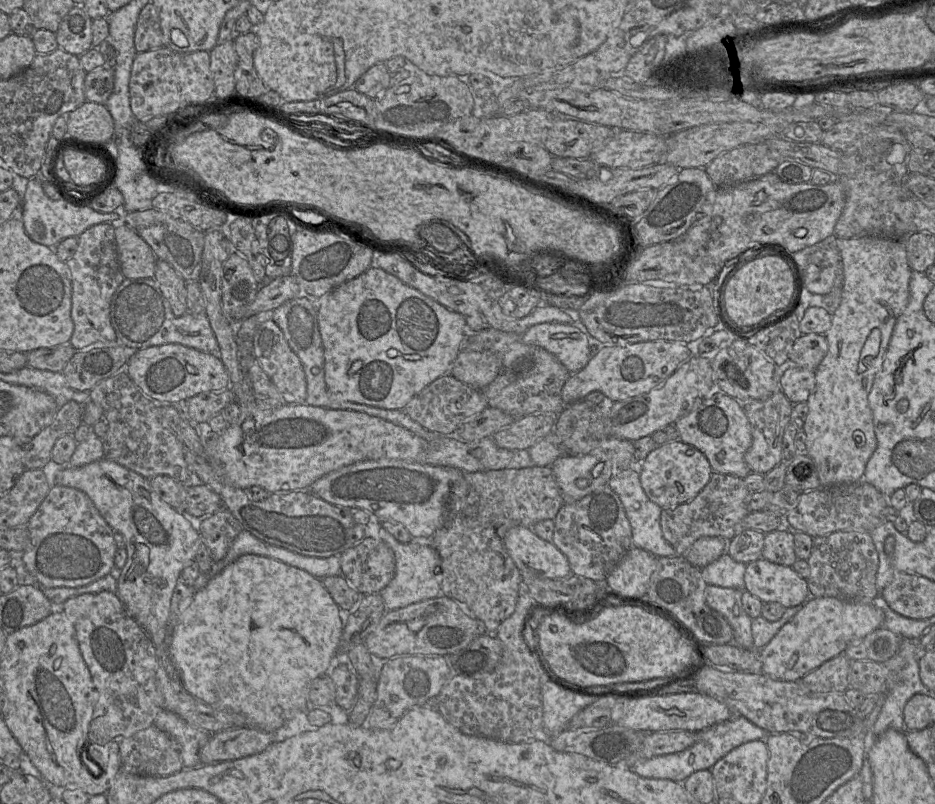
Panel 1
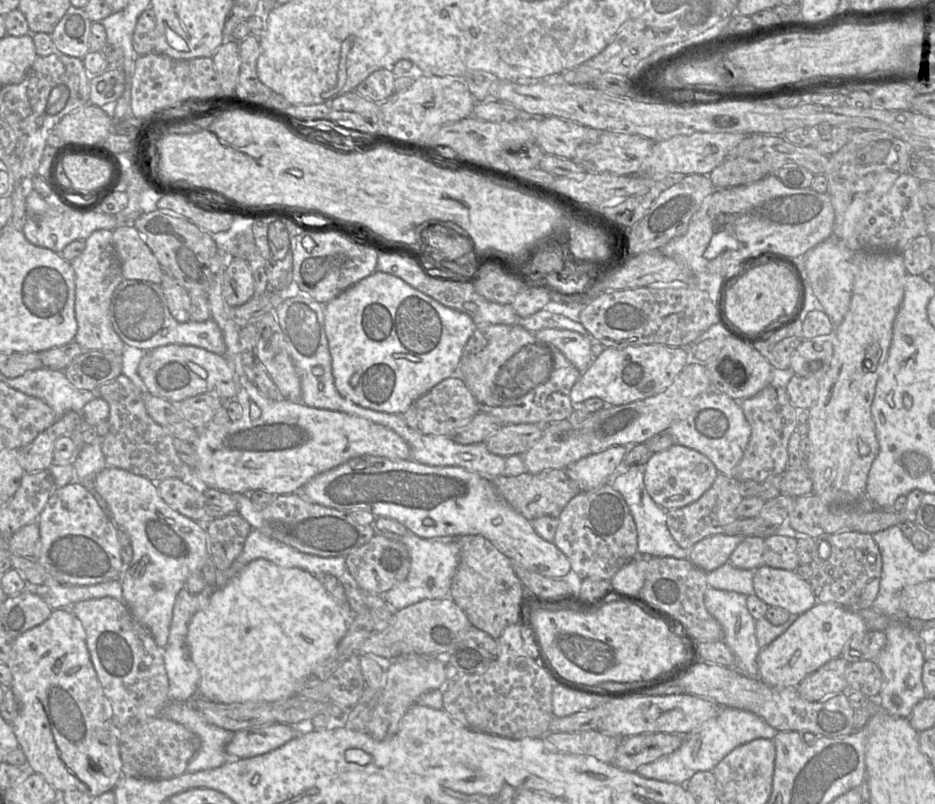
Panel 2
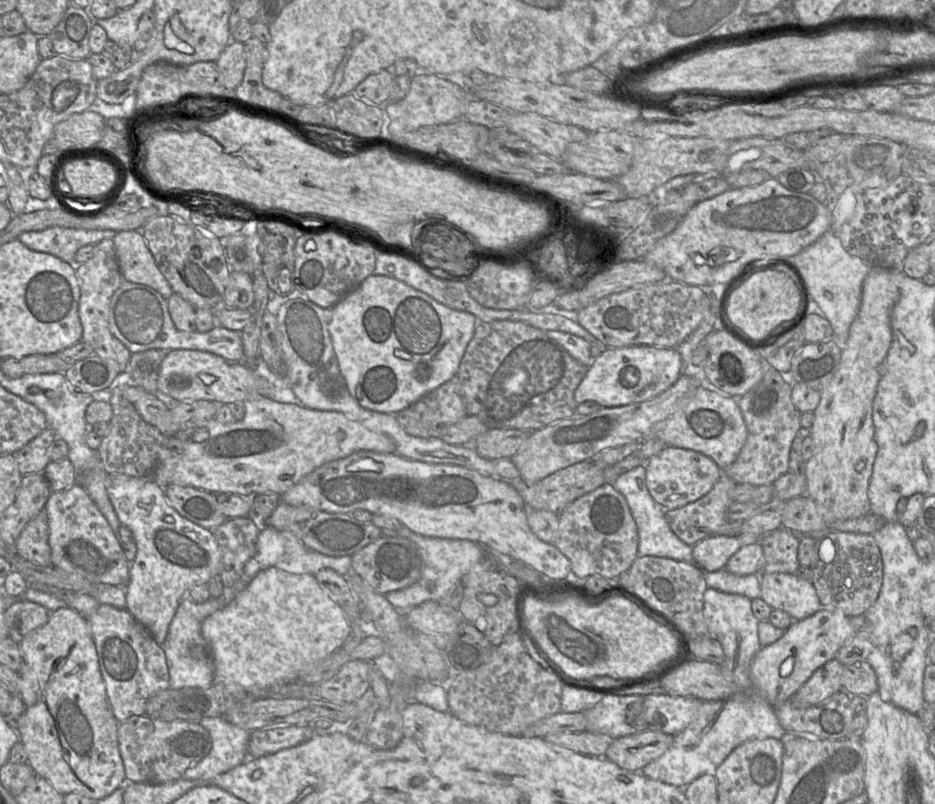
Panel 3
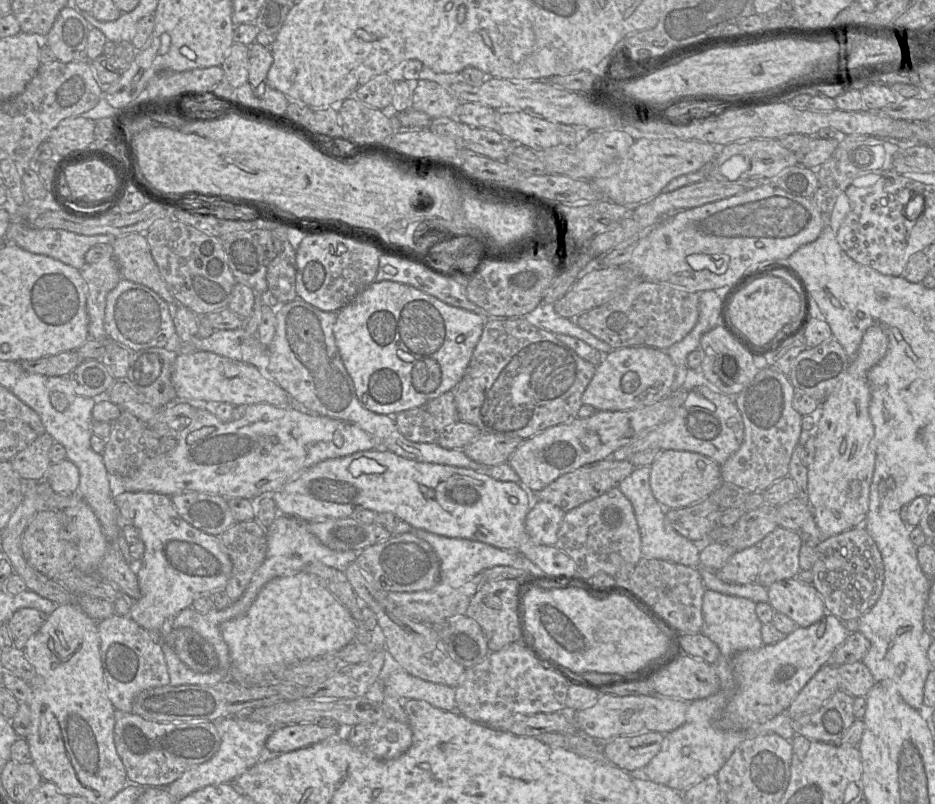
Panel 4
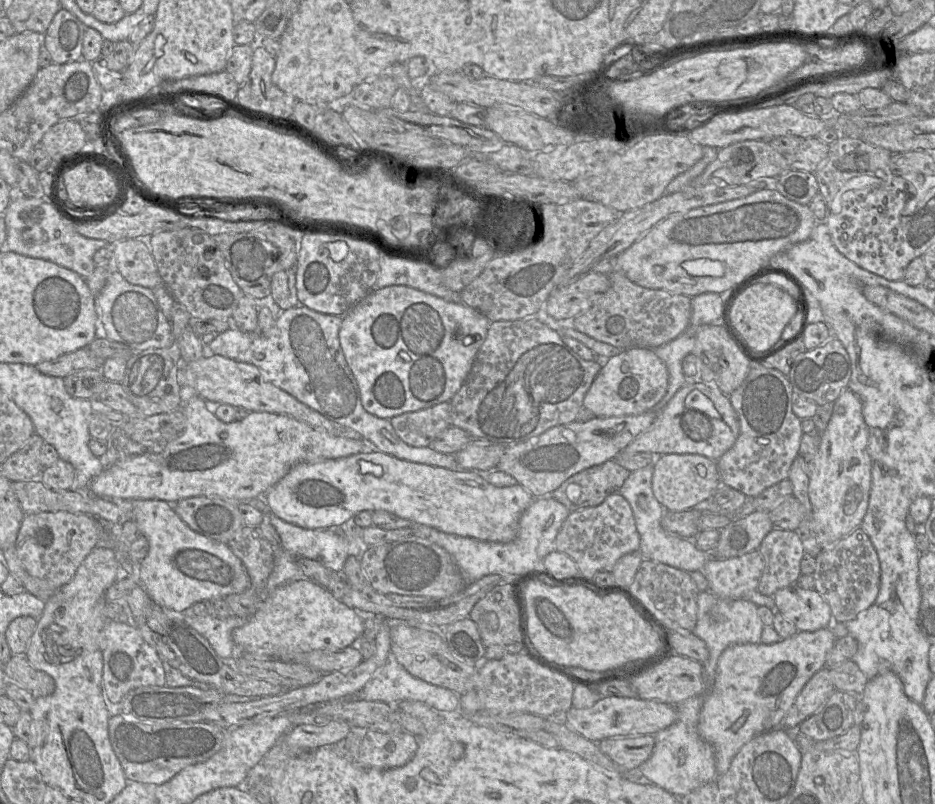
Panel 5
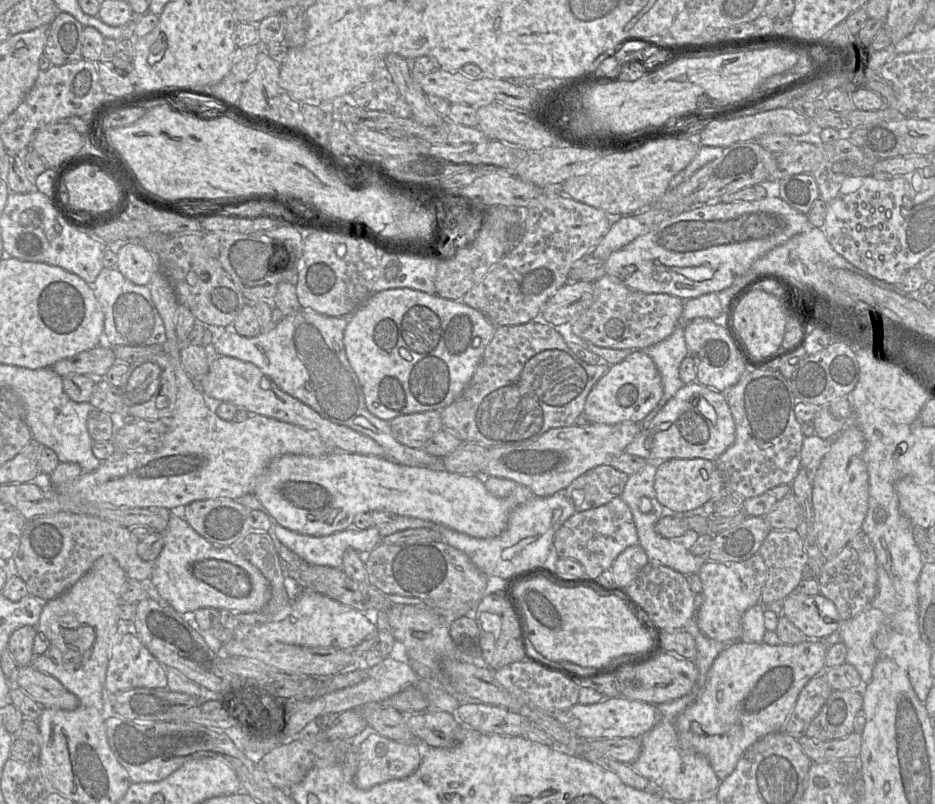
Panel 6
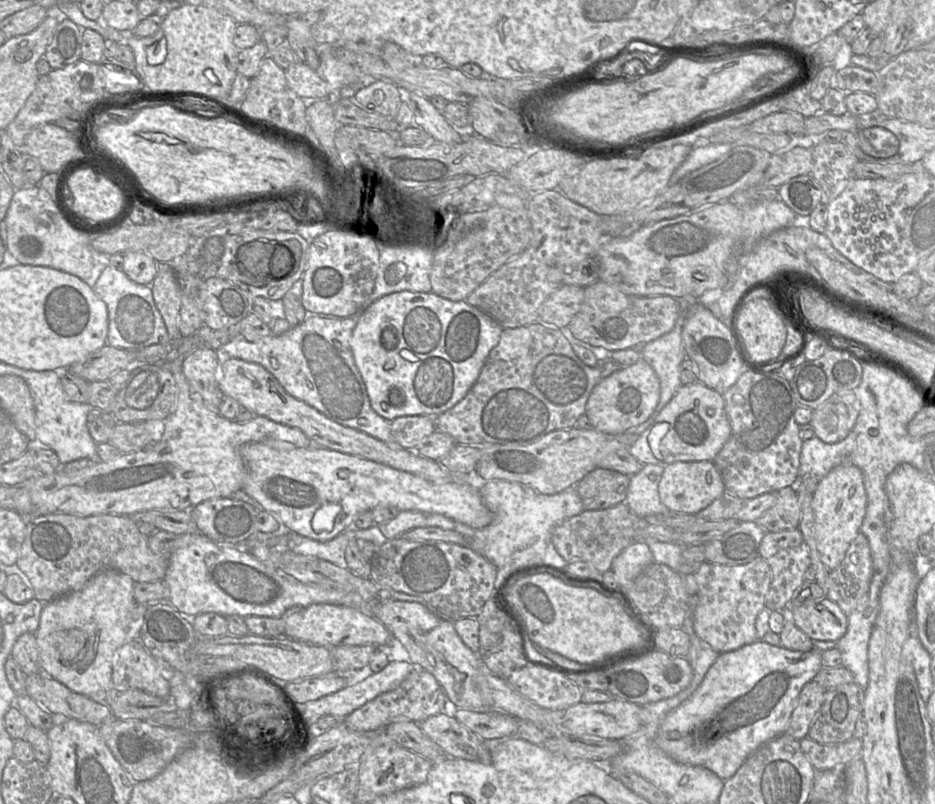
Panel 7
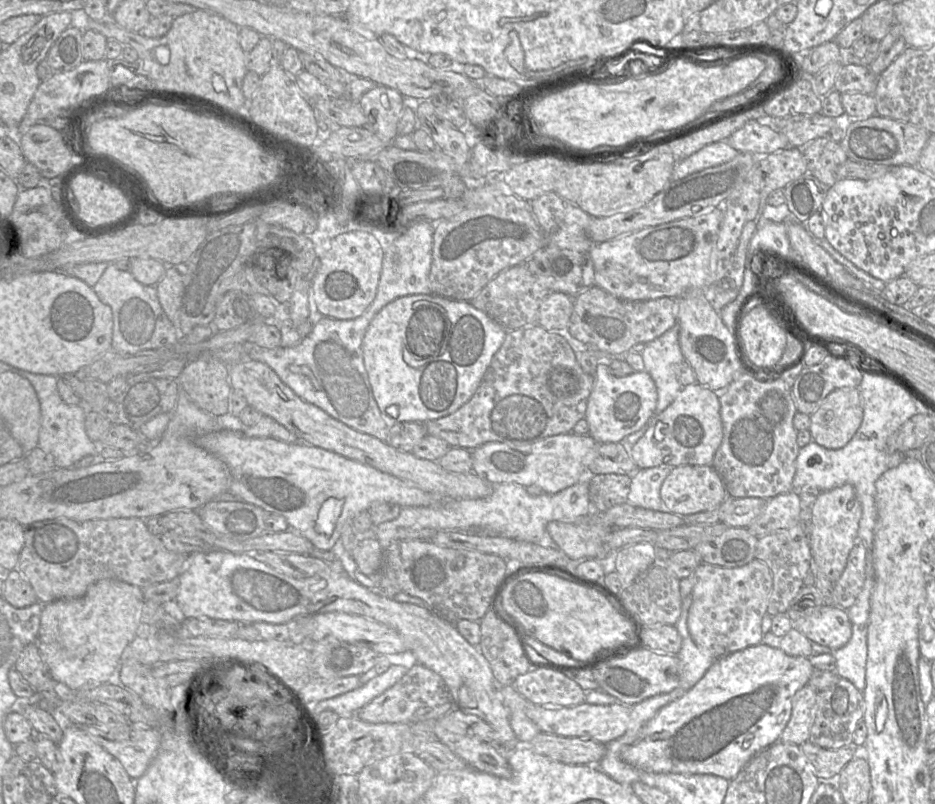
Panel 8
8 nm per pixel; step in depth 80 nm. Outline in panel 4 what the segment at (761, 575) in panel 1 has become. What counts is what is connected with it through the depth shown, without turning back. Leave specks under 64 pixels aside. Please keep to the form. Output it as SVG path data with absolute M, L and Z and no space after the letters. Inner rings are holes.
M796 578L777 581L767 588L767 592L772 608L788 616L798 627L808 627L828 613L818 590Z

